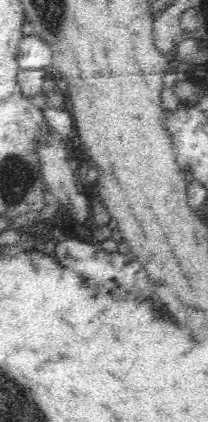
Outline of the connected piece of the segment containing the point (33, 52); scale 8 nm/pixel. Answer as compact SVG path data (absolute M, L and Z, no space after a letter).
M34 34L22 38L18 56L16 56L20 69L46 71L50 69L52 59L52 50L44 40Z

